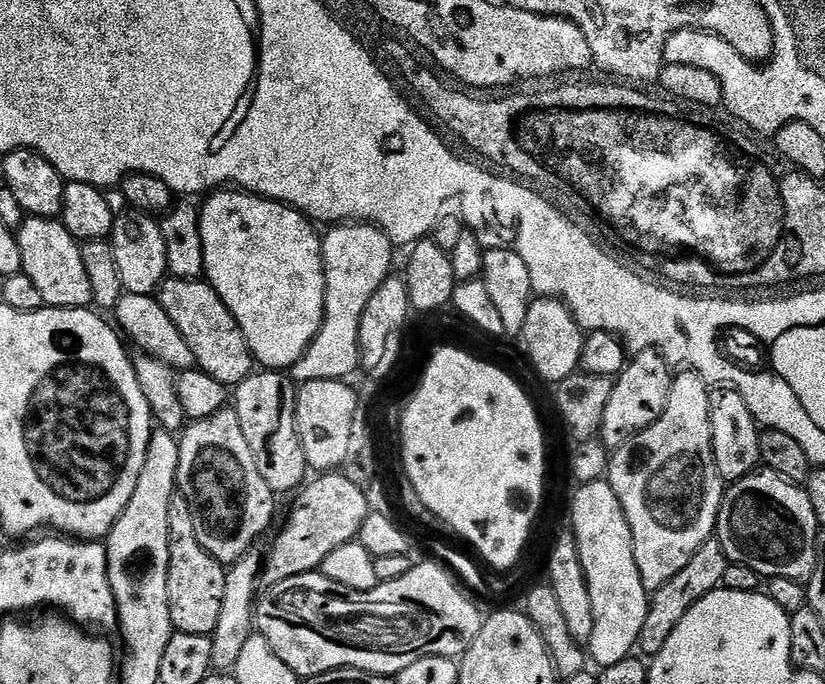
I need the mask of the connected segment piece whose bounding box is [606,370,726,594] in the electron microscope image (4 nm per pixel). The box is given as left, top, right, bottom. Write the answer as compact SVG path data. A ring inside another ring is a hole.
M684 370L673 379L668 406L658 422L642 430L627 444L611 453L606 479L618 494L626 522L630 522L630 534L634 546L634 562L638 562L638 574L642 574L644 589L648 593L658 591L700 547L713 539L720 503L724 497L726 481L718 474L714 462L714 446L710 430L710 385L698 373Z

